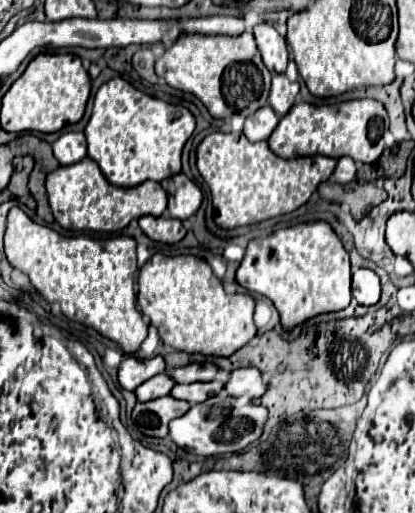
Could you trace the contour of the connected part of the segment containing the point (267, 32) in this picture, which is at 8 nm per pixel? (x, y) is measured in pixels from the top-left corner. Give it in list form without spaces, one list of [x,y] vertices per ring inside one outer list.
[[[269,22],[257,24],[253,32],[255,32],[255,40],[261,52],[263,64],[269,68],[269,72],[285,72],[287,60],[289,60],[285,38],[279,36],[275,26]]]

